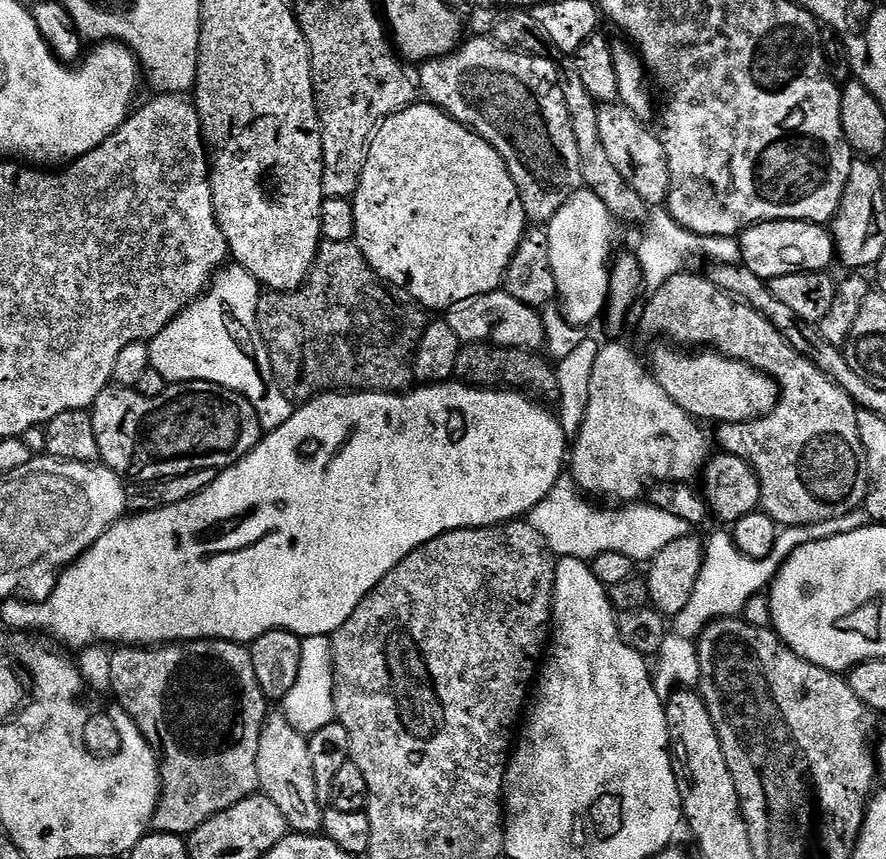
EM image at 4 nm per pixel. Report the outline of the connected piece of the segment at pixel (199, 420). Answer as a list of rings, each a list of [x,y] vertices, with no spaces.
[[[205,380],[176,382],[154,396],[143,396],[138,390],[132,389],[131,392],[128,388],[109,386],[102,390],[102,394],[98,394],[90,413],[99,459],[117,476],[132,482],[168,480],[172,476],[190,474],[194,470],[207,468],[231,468],[248,455],[262,439],[260,424],[256,421],[257,413],[252,405],[229,392],[227,388]]]

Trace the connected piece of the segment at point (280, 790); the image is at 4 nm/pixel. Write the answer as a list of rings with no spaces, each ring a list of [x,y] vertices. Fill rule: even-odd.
[[[276,714],[265,722],[264,729],[260,732],[260,741],[256,744],[254,759],[260,779],[259,791],[268,796],[270,802],[278,806],[278,810],[282,810],[285,814],[299,814],[318,803],[316,797],[318,777],[312,771],[308,740],[305,733],[290,726],[290,722],[283,714]]]

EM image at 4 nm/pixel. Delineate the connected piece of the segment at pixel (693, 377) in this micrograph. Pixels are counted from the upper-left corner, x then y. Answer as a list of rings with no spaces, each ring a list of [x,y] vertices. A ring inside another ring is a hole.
[[[660,342],[652,352],[650,371],[658,386],[682,411],[697,421],[716,420],[717,425],[744,424],[774,410],[780,398],[780,385],[767,372],[752,368],[743,360],[729,360],[711,350],[685,350]],[[696,352],[696,353],[692,353]]]

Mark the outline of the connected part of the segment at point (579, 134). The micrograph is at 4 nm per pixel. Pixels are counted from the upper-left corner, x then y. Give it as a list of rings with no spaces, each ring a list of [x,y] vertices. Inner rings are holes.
[[[566,60],[562,64],[564,70],[564,102],[568,110],[568,122],[572,130],[572,135],[576,139],[579,147],[579,158],[582,164],[583,178],[585,187],[596,194],[598,198],[605,202],[606,206],[615,217],[620,218],[622,214],[634,215],[638,209],[643,209],[644,203],[639,194],[632,189],[632,185],[627,183],[614,168],[610,156],[600,139],[598,112],[599,107],[589,90],[584,86],[581,75],[578,74],[575,61]]]

